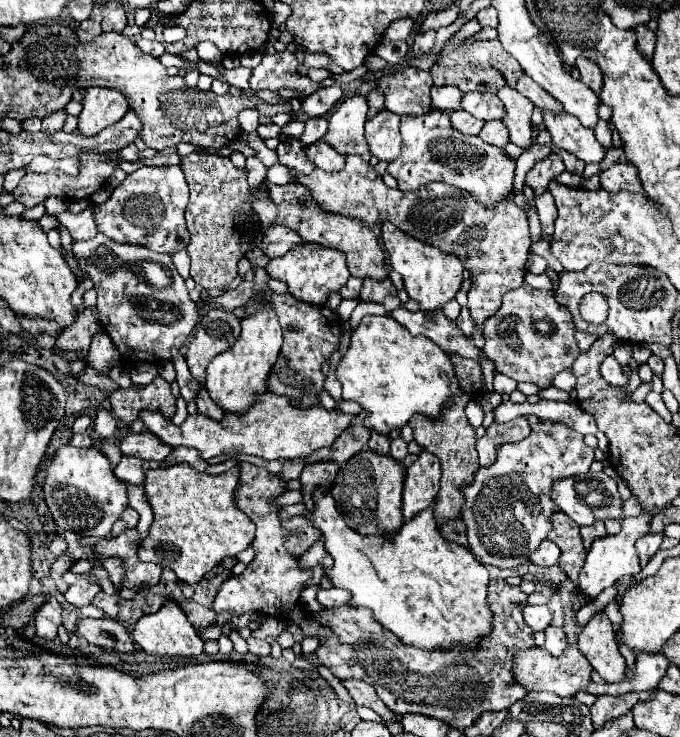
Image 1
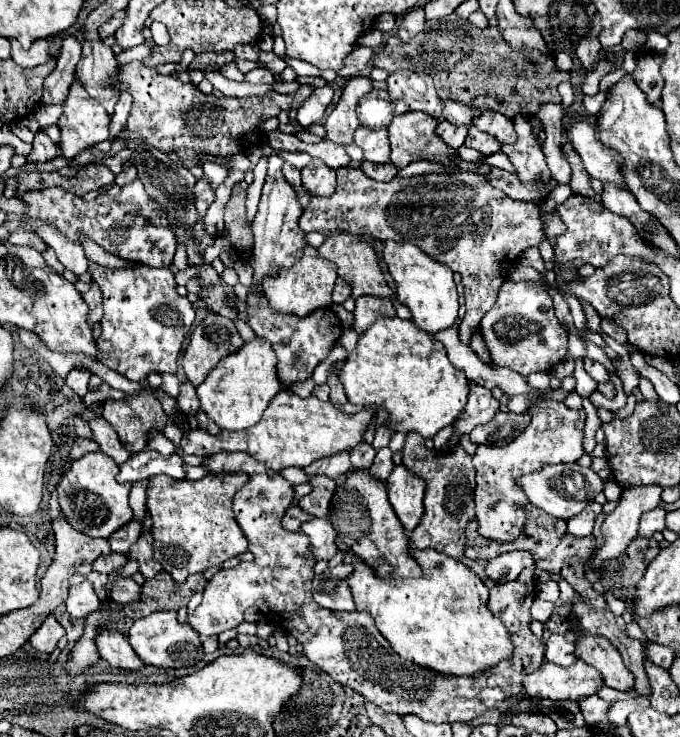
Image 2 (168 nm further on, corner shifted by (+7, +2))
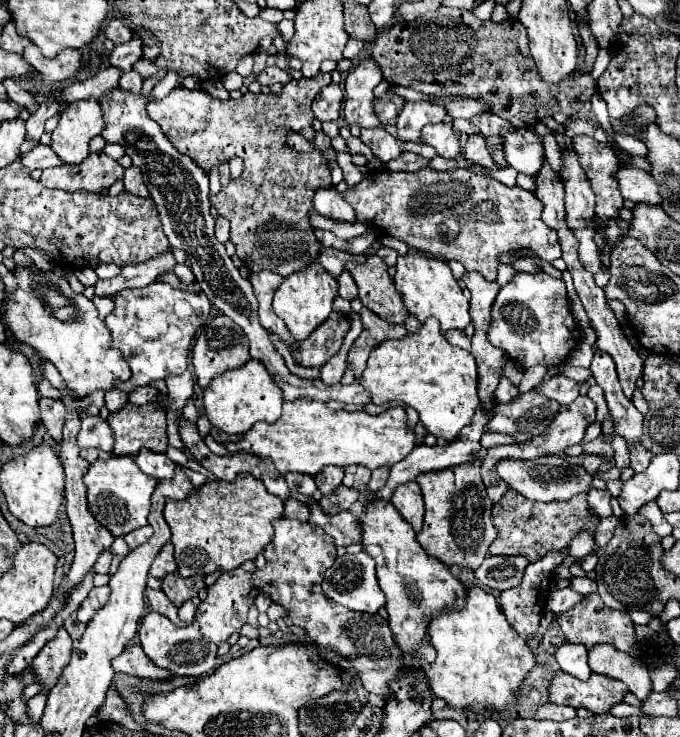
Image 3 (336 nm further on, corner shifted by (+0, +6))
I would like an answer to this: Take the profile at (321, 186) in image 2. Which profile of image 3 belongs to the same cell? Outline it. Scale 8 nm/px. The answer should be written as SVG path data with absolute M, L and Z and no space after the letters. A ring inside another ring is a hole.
M320 186L312 202L314 202L314 210L326 218L344 220L344 222L352 222L354 218L352 206L344 200L344 196L336 190L336 186L328 186L328 188Z

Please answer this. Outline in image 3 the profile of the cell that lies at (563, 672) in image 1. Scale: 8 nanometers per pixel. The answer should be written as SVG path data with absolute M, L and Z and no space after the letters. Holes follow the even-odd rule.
M562 670L552 678L548 688L550 702L574 708L584 706L594 714L604 714L612 704L620 702L626 692L628 688L620 680L612 680L596 672L592 672L588 680L578 680Z

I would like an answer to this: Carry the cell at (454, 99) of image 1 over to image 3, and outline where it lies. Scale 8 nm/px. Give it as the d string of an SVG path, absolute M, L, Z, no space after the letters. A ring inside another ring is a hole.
M482 114L474 116L472 120L454 120L454 130L464 134L484 134L488 138L488 146L492 150L492 156L500 162L500 166L506 166L504 154L500 150L500 130L502 128L514 128L508 120L502 120L496 114Z

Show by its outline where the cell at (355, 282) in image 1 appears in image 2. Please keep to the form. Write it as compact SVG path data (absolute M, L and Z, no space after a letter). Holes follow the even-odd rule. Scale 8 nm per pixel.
M337 278L335 290L333 290L333 302L335 302L335 304L343 304L349 296L351 296L351 288L349 288L349 284L345 284L343 278Z

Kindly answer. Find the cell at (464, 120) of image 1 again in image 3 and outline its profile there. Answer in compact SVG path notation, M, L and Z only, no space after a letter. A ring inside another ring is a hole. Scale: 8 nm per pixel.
M446 122L424 126L424 142L434 146L442 158L454 158L460 152L460 134Z

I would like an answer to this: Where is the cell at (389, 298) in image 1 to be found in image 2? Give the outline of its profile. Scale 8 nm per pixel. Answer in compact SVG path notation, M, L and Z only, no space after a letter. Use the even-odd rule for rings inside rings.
M361 296L357 298L357 306L355 306L355 332L361 336L377 318L381 316L395 316L395 308L391 304L389 298L375 298L375 296ZM385 310L385 312L381 312Z

